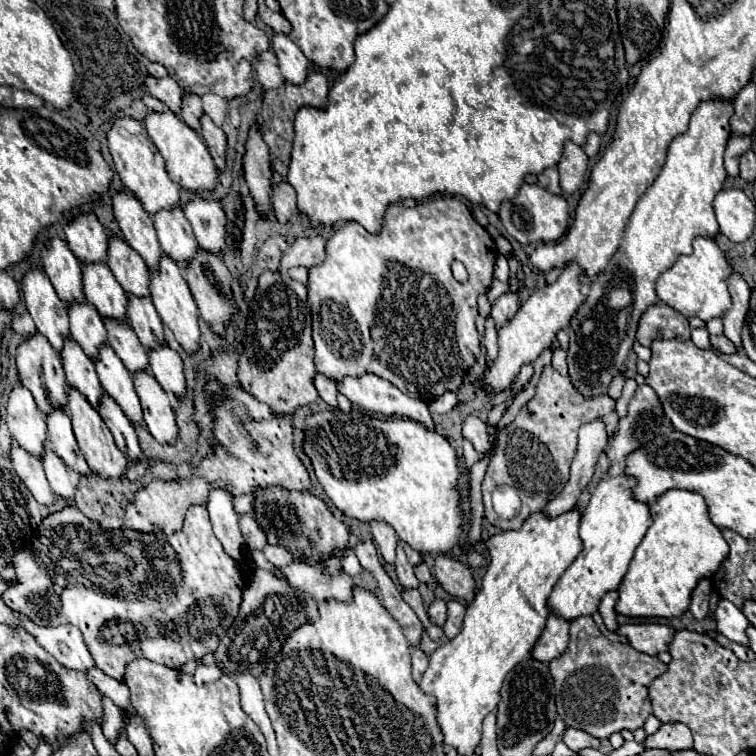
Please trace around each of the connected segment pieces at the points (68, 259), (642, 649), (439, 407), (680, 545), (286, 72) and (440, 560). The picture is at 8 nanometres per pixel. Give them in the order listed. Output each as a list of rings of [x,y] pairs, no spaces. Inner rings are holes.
[[[51,237],[49,249],[41,249],[41,261],[47,277],[65,305],[71,301],[83,301],[81,261],[63,239]]]
[[[621,625],[617,635],[623,635],[633,649],[645,655],[657,655],[661,651],[669,649],[669,643],[673,641],[673,629],[667,625]]]
[[[446,391],[429,405],[429,410],[433,413],[444,414],[451,411],[458,404],[456,394]]]
[[[671,489],[671,491],[663,493],[655,503],[649,505],[649,513],[651,513],[653,523],[647,529],[641,545],[637,547],[631,567],[617,589],[619,599],[617,599],[615,611],[619,615],[627,615],[627,617],[667,617],[667,619],[671,619],[671,617],[679,617],[689,607],[691,591],[695,589],[697,581],[717,571],[717,567],[729,553],[729,545],[725,543],[719,527],[715,527],[711,523],[709,515],[707,515],[707,505],[705,505],[703,497],[697,493],[683,491],[683,489]]]
[[[273,33],[271,49],[277,55],[283,77],[297,85],[303,83],[307,77],[307,71],[309,71],[309,59],[303,55],[303,51],[283,33]]]
[[[439,555],[435,559],[435,577],[439,581],[439,585],[453,597],[465,599],[465,601],[473,601],[475,597],[475,581],[471,577],[471,571],[467,565]]]

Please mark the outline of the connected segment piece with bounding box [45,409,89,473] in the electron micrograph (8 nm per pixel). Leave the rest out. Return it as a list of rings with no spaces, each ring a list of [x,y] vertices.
[[[53,409],[47,415],[47,445],[75,471],[89,473],[85,457],[77,447],[77,439],[71,429],[71,419],[65,409]]]

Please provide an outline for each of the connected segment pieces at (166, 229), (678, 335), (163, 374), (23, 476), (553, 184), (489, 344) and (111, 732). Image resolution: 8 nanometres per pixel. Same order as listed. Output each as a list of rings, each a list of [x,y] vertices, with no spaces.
[[[177,205],[173,209],[157,211],[153,215],[155,231],[161,243],[161,249],[175,259],[177,263],[185,265],[197,251],[197,241],[193,239],[193,231],[189,221],[183,215],[183,209]]]
[[[655,303],[651,305],[637,327],[637,341],[645,347],[651,345],[653,339],[689,339],[691,337],[691,327],[689,321],[667,307],[665,303]]]
[[[161,345],[147,351],[149,355],[149,369],[153,377],[165,391],[175,395],[185,393],[185,375],[183,375],[183,361],[175,349],[169,345]]]
[[[13,439],[13,445],[11,445],[11,463],[13,463],[13,469],[17,471],[19,479],[27,485],[27,489],[31,491],[31,495],[39,503],[43,503],[43,505],[53,503],[55,495],[49,489],[41,459],[35,457],[35,455],[29,455],[29,451],[25,451],[23,447],[17,447],[15,439]]]
[[[555,167],[545,169],[545,171],[539,173],[537,177],[539,177],[537,183],[539,183],[543,189],[547,189],[547,191],[553,193],[553,195],[561,195],[561,187],[559,187],[559,173],[557,173]]]
[[[491,313],[485,317],[487,319],[487,325],[485,325],[485,335],[483,335],[483,343],[487,347],[487,365],[493,363],[495,359],[495,351],[497,351],[497,345],[495,345],[495,323],[493,323],[493,317]]]
[[[103,697],[103,733],[105,737],[109,741],[115,741],[121,735],[121,727],[123,727],[121,709],[109,697]]]

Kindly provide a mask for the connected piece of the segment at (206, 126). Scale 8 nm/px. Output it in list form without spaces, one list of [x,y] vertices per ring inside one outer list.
[[[207,115],[201,117],[201,137],[217,165],[217,169],[225,167],[225,147],[227,147],[227,137],[221,127],[217,127]]]

